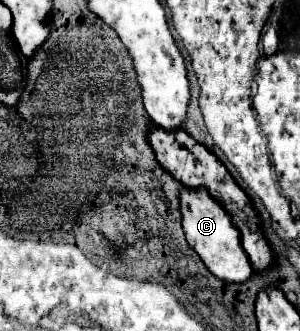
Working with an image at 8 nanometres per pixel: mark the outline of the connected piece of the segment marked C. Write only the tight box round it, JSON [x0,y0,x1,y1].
[180,188,252,282]

